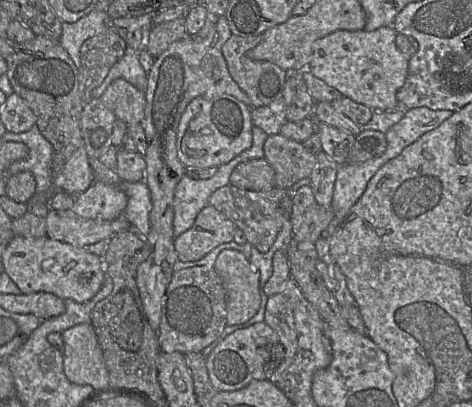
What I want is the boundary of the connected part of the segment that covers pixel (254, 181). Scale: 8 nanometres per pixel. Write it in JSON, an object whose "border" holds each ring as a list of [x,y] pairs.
{"border":[[[263,158],[239,163],[230,176],[230,185],[250,191],[267,191],[275,187],[275,172]]]}

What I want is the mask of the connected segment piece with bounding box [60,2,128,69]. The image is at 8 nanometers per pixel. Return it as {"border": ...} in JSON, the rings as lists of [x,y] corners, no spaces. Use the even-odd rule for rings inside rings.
{"border":[[[99,2],[94,10],[78,21],[62,24],[60,43],[77,69],[80,66],[80,48],[85,40],[112,30],[126,41],[127,29],[112,24],[112,19],[106,13],[106,6],[107,4]]]}

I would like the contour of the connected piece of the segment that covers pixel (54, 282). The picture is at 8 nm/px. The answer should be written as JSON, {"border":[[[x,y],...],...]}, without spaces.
{"border":[[[47,236],[13,238],[2,255],[3,269],[22,294],[47,292],[82,303],[93,298],[102,287],[106,272],[103,258],[85,248],[53,240]]]}

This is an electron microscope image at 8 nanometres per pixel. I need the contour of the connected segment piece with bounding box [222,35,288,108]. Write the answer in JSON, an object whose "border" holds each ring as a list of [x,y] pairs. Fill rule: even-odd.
{"border":[[[232,35],[222,46],[222,54],[226,61],[228,71],[250,99],[251,108],[267,106],[282,97],[288,72],[269,61],[255,61],[248,57],[248,51],[255,48],[261,41],[262,35],[254,37],[240,37]]]}

